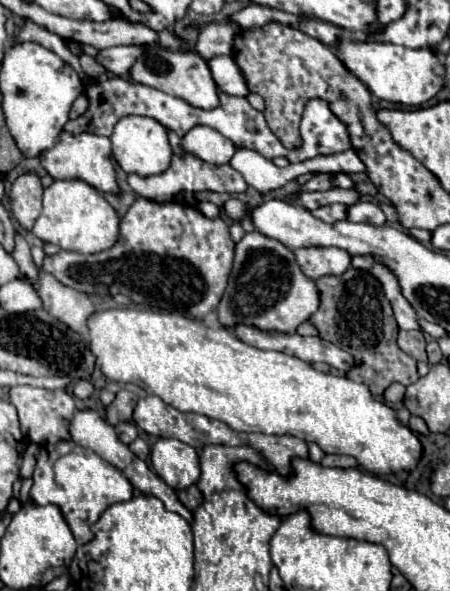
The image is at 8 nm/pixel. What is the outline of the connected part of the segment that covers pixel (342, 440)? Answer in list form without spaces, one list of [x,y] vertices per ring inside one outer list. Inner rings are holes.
[[[112,308],[112,310],[96,310],[94,314],[88,316],[88,344],[90,350],[96,358],[96,366],[102,370],[102,374],[118,384],[136,384],[140,386],[146,394],[154,394],[158,398],[162,398],[166,404],[178,408],[180,412],[196,412],[196,414],[204,414],[208,418],[226,422],[232,430],[236,432],[262,432],[262,434],[288,434],[288,436],[296,436],[300,440],[306,442],[314,442],[318,444],[326,454],[348,454],[354,456],[358,460],[358,464],[376,476],[386,476],[386,474],[394,474],[394,472],[410,472],[418,466],[424,448],[422,442],[418,440],[418,436],[408,428],[402,426],[398,422],[398,414],[394,408],[390,408],[386,402],[376,400],[372,396],[372,392],[368,390],[366,384],[358,384],[346,376],[334,376],[334,374],[326,374],[326,372],[318,372],[314,370],[308,362],[296,358],[296,356],[288,356],[282,352],[272,352],[272,350],[260,350],[256,346],[250,346],[246,342],[242,342],[234,332],[230,332],[228,328],[210,328],[204,326],[204,322],[196,320],[196,318],[186,318],[180,312],[166,312],[166,310],[136,310],[136,308]]]

